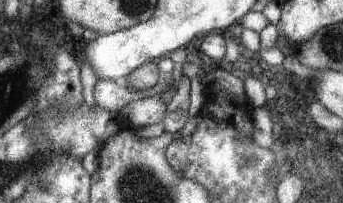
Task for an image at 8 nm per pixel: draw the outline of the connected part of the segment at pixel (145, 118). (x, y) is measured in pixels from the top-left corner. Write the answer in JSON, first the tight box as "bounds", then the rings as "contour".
{"bounds":[118,95,167,128],"contour":[[[154,95],[129,102],[118,115],[124,116],[134,128],[144,127],[162,121],[167,105],[160,95]]]}

